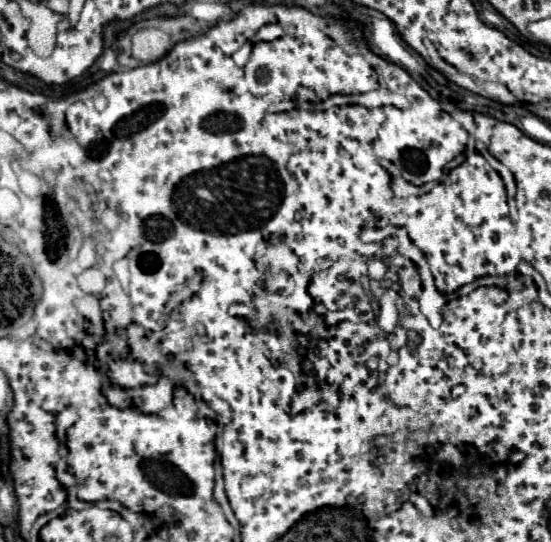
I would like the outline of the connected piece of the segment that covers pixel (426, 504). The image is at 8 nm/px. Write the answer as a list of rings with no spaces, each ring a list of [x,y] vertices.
[[[411,493],[409,501],[426,517],[433,517],[436,513],[431,503],[419,493]]]

